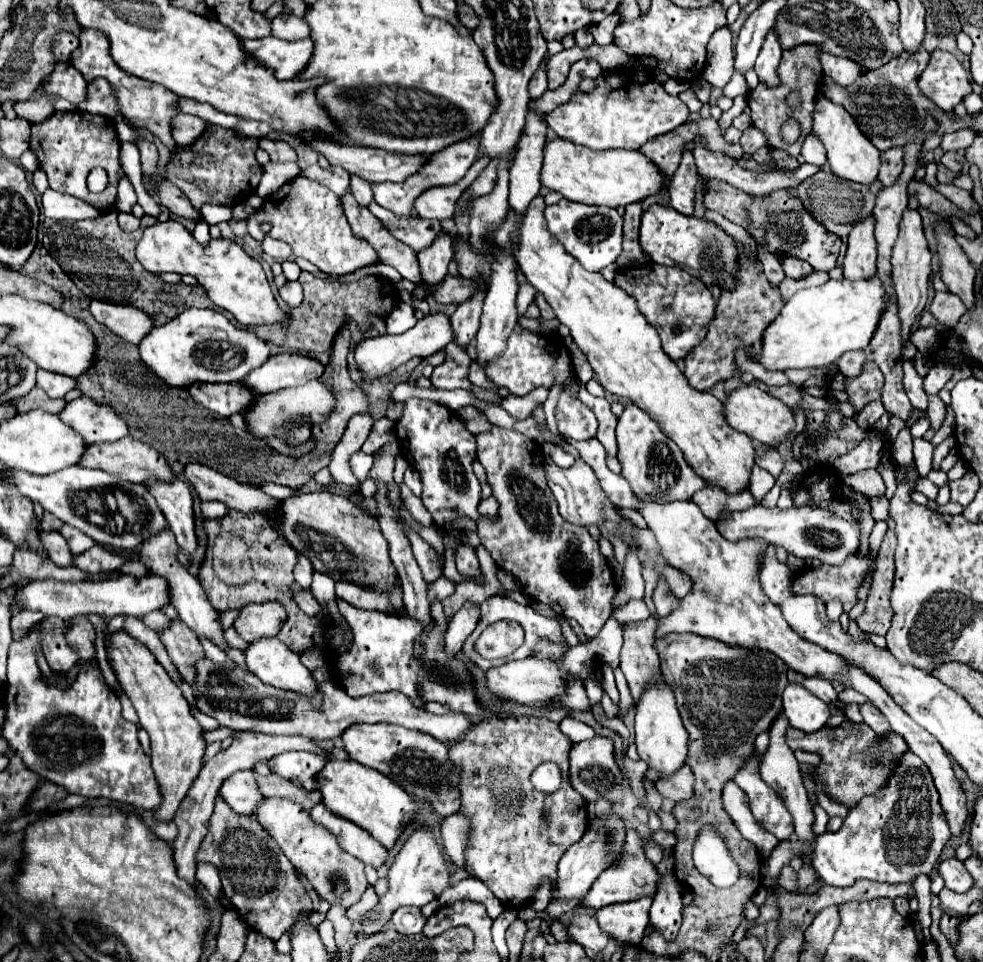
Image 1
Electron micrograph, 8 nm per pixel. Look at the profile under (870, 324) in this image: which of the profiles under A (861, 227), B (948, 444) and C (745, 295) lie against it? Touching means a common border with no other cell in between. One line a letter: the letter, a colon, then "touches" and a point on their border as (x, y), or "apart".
A: touches (859, 279)
B: apart
C: touches (765, 331)

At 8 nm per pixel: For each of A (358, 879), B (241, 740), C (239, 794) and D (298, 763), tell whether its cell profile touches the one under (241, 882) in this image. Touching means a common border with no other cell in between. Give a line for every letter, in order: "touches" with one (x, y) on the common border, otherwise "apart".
A: touches (275, 842)
B: touches (207, 829)
C: touches (233, 809)
D: apart

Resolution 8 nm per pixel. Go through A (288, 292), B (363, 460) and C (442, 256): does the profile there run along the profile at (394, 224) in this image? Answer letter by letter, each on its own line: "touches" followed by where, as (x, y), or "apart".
A: apart
B: apart
C: touches (431, 243)

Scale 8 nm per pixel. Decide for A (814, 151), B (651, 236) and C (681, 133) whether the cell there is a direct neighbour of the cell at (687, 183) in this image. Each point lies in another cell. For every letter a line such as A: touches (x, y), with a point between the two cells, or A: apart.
A: apart
B: touches (679, 212)
C: touches (679, 164)

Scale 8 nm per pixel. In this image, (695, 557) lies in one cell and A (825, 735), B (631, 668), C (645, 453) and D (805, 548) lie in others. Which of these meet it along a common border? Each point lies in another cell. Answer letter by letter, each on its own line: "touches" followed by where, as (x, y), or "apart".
A: touches (901, 738)
B: touches (656, 627)
C: touches (664, 502)
D: touches (741, 539)

